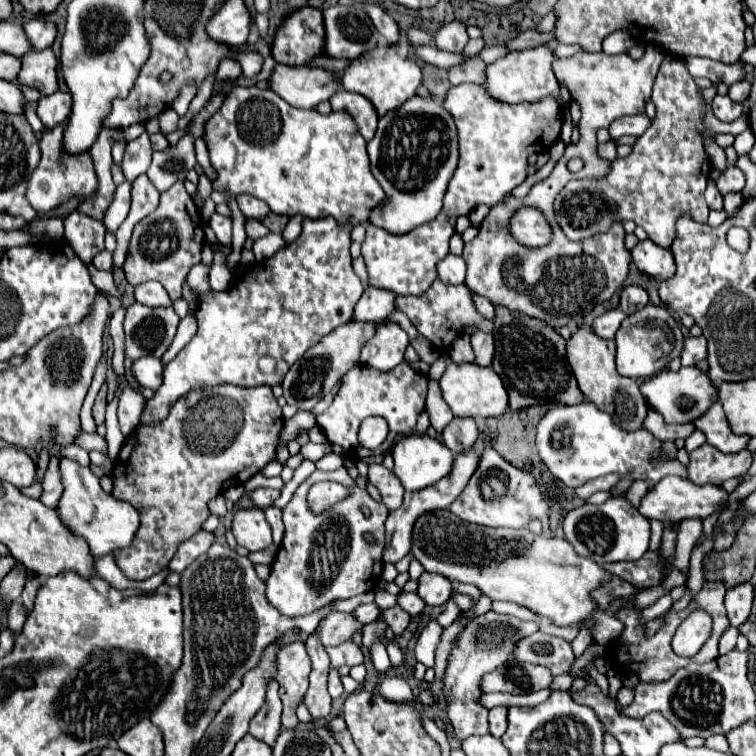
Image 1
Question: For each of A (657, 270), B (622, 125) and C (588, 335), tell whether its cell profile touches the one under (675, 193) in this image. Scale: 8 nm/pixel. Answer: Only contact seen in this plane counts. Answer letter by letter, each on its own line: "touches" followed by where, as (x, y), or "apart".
A: touches (657, 244)
B: touches (645, 130)
C: apart

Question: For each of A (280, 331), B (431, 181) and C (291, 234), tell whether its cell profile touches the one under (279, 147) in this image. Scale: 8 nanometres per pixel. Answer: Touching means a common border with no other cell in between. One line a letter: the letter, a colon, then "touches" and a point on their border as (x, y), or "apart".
A: touches (329, 216)
B: touches (375, 179)
C: touches (296, 213)

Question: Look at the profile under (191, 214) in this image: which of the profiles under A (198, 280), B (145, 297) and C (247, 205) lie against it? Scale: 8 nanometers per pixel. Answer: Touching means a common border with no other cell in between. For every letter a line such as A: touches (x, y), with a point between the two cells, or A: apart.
A: touches (190, 269)
B: touches (161, 285)
C: apart

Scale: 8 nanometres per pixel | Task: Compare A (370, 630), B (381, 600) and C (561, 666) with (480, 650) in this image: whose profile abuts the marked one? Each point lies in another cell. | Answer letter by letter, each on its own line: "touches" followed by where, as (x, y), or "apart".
A: apart
B: apart
C: touches (518, 641)

